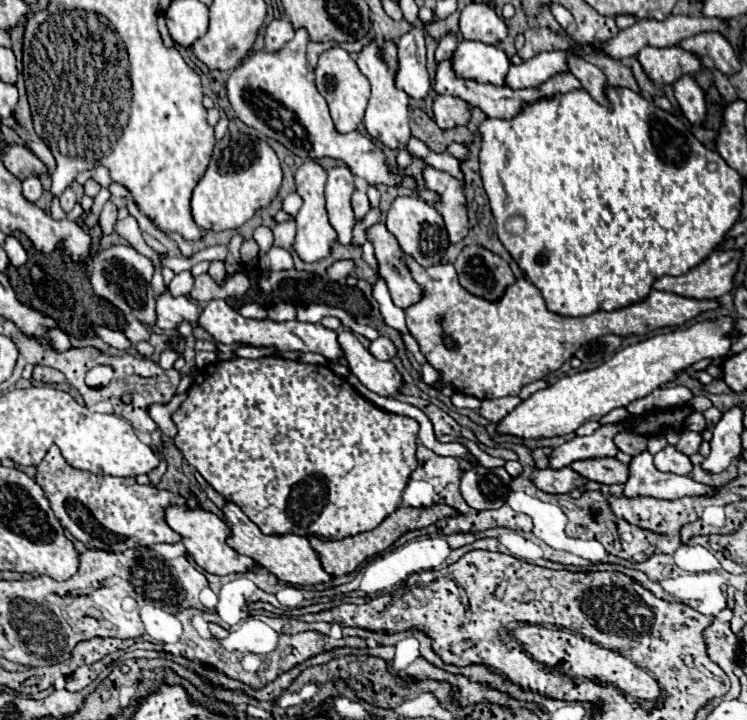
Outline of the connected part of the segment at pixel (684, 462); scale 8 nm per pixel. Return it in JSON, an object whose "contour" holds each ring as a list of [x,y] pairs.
{"contour":[[[666,445],[662,451],[658,451],[654,455],[654,463],[660,471],[668,471],[676,475],[688,475],[692,471],[690,459],[684,453],[676,451],[674,445]]]}

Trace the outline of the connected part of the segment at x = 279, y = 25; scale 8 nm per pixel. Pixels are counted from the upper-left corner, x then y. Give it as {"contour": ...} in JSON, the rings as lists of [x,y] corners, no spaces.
{"contour":[[[274,19],[266,29],[266,49],[270,53],[280,51],[294,35],[294,27],[286,19]]]}

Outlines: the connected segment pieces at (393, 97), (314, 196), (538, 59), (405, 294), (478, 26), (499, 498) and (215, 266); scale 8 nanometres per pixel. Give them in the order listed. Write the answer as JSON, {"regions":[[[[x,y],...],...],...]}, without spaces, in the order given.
{"regions":[[[[376,39],[366,43],[356,59],[360,71],[368,77],[368,81],[372,85],[372,95],[370,95],[370,101],[366,107],[364,125],[366,125],[372,139],[376,139],[392,149],[404,147],[410,139],[410,127],[408,127],[408,115],[410,115],[408,113],[408,99],[410,97],[402,89],[396,89],[396,83],[394,83],[396,71],[398,71],[396,59],[398,59],[396,43],[392,41],[392,45],[378,45]]],[[[314,159],[310,161],[304,161],[296,175],[294,175],[294,181],[296,181],[296,193],[302,197],[302,207],[296,215],[296,227],[298,227],[298,233],[296,233],[296,241],[294,241],[294,251],[298,253],[298,257],[306,263],[316,263],[316,261],[322,261],[326,257],[332,255],[332,249],[336,245],[336,231],[334,227],[330,225],[328,221],[328,213],[326,213],[326,195],[324,195],[324,189],[326,189],[326,181],[328,181],[328,173],[322,165],[318,165]]],[[[574,49],[568,51],[550,51],[540,53],[522,65],[512,65],[508,71],[508,87],[512,89],[526,89],[526,87],[538,87],[558,71],[568,71],[566,57],[574,53]]],[[[376,223],[368,230],[367,238],[374,246],[378,273],[386,279],[394,305],[406,309],[408,305],[416,303],[416,299],[420,299],[420,287],[404,267],[396,237],[386,229],[384,223]]],[[[472,1],[462,9],[460,31],[464,39],[482,41],[488,45],[496,45],[508,35],[504,21],[496,15],[494,7],[476,1]]],[[[482,465],[462,473],[460,493],[474,509],[500,509],[510,493],[512,477],[504,467],[486,469]]],[[[223,261],[211,262],[208,273],[212,277],[212,279],[214,279],[214,281],[218,284],[222,283],[227,277]]]]}

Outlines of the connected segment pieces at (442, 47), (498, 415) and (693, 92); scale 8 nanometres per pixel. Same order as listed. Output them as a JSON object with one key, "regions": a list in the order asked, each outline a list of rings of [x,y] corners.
{"regions":[[[[450,31],[448,35],[444,35],[444,37],[442,37],[442,41],[440,41],[438,49],[436,49],[436,61],[446,59],[446,57],[456,49],[456,47],[458,47],[458,37],[456,37],[456,33],[454,33],[454,31]]],[[[502,397],[502,399],[484,399],[480,407],[480,415],[488,421],[502,421],[508,413],[512,413],[522,403],[520,397]]],[[[678,79],[674,83],[674,95],[684,117],[694,125],[702,127],[706,121],[706,99],[696,79]]]]}

